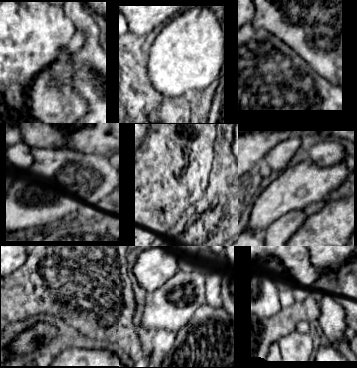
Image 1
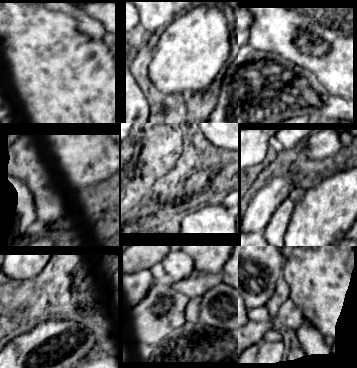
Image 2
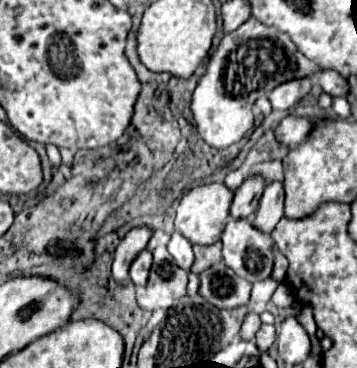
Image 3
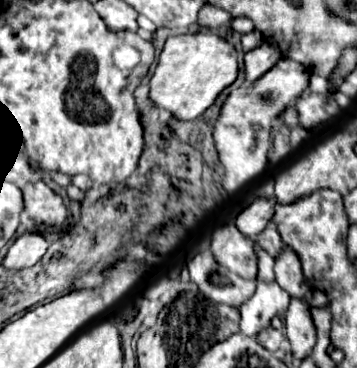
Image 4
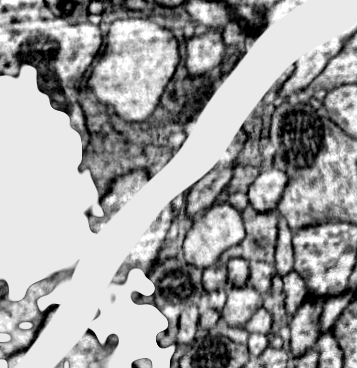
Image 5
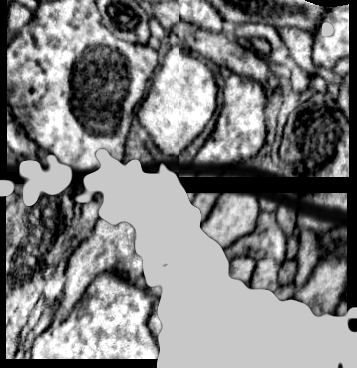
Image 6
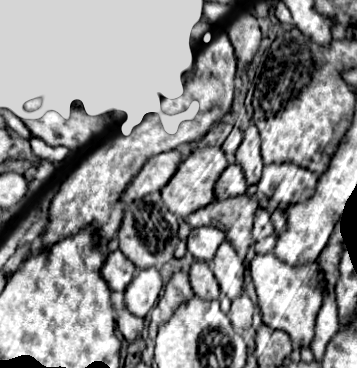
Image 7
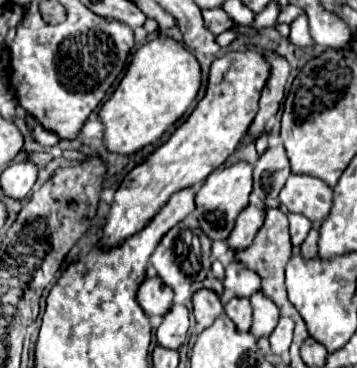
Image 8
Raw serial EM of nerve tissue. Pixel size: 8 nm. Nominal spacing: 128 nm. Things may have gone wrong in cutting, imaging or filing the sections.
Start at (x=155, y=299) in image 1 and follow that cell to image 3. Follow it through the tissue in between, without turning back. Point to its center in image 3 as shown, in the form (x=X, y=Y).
(x=167, y=281)

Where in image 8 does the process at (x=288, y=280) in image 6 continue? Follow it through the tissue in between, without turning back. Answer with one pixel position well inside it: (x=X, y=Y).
(x=300, y=227)

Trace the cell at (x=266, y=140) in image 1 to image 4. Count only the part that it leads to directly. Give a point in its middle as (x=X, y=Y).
(x=240, y=135)

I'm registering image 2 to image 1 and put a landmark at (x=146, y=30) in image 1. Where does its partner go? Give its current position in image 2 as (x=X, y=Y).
(x=162, y=17)

